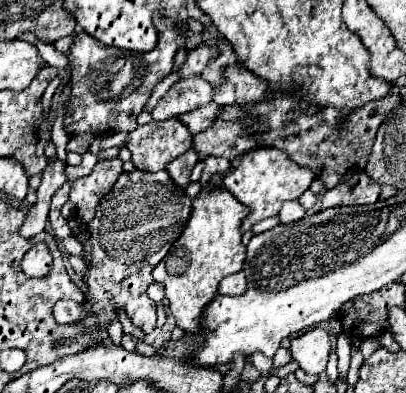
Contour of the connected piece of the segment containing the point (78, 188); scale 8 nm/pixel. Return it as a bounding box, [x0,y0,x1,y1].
[70,158,122,224]

